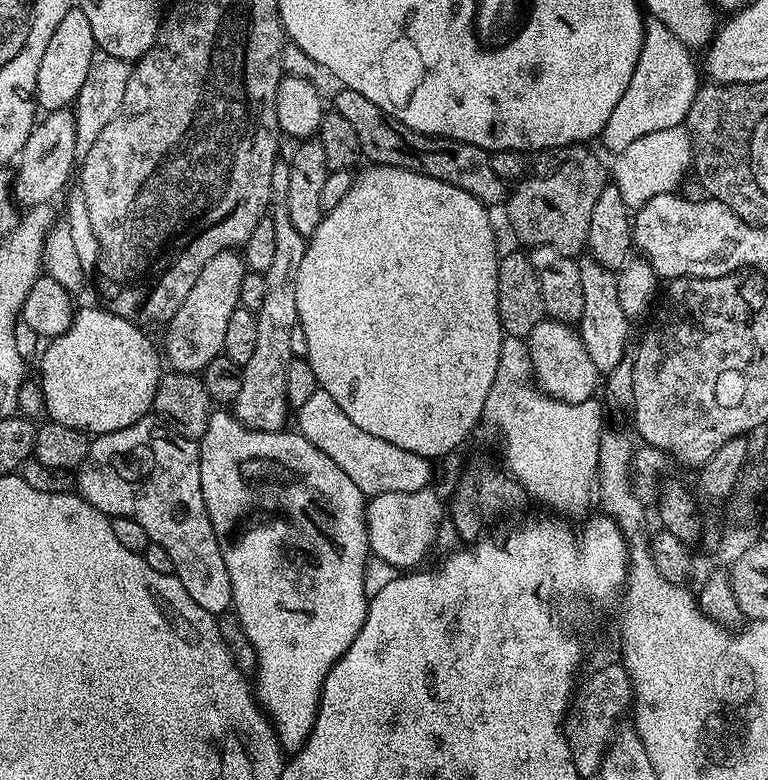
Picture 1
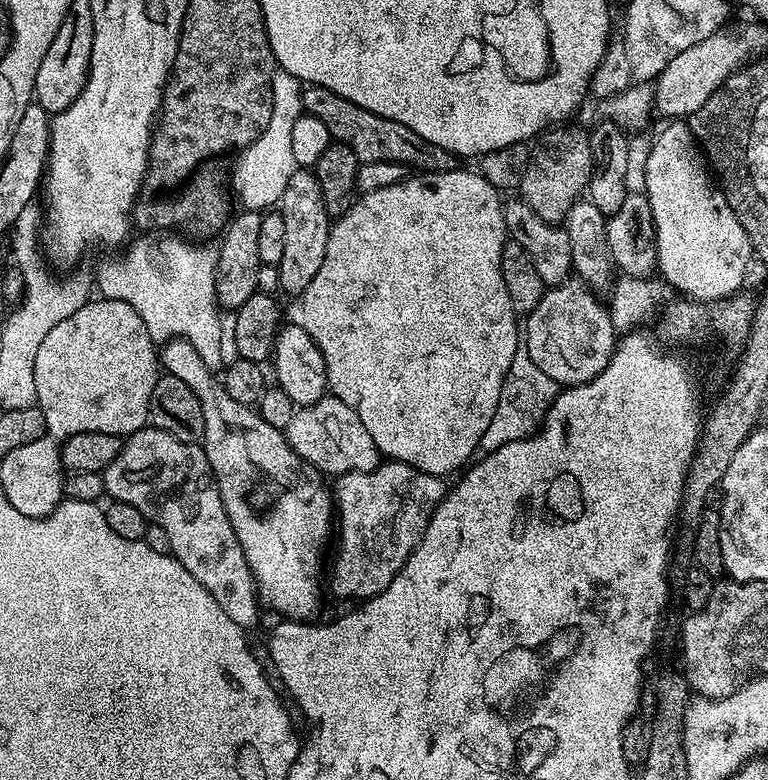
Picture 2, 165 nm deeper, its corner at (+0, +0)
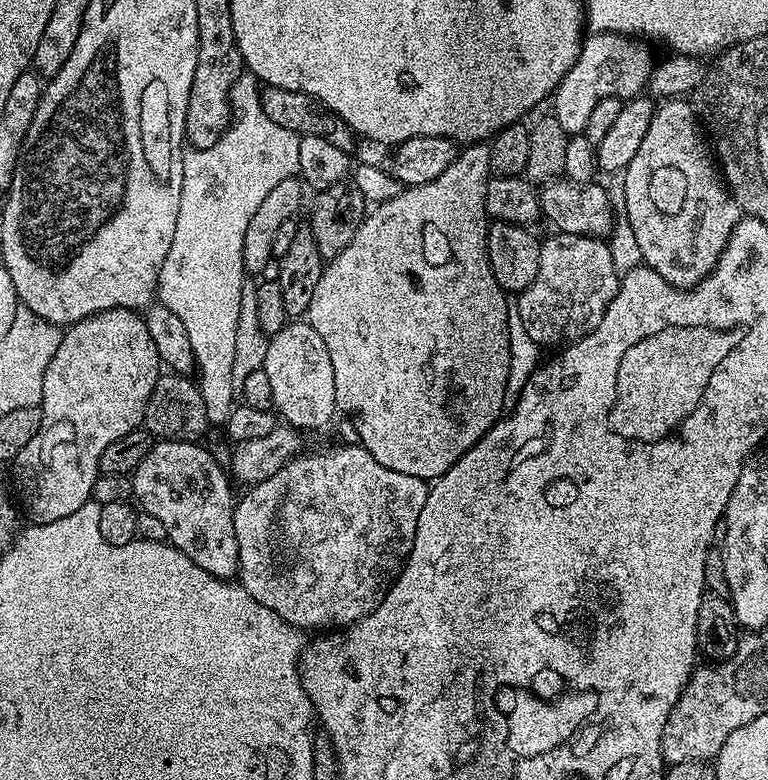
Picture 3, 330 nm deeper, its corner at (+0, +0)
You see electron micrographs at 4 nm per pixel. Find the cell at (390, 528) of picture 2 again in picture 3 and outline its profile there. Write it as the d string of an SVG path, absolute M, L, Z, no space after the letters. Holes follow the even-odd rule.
M351 442L345 448L336 448L333 452L320 452L317 456L297 454L292 460L287 460L280 470L270 474L260 484L251 485L244 497L235 501L232 517L234 518L234 538L238 538L238 583L240 587L254 598L254 602L262 602L262 606L270 606L283 620L290 622L301 630L320 628L316 630L339 630L363 616L369 616L382 602L388 593L388 588L396 579L396 573L404 567L408 552L412 549L414 534L418 530L418 514L422 514L422 506L426 506L426 494L429 485L422 478L414 478L414 474L398 474L398 470L390 470L374 458L359 443Z

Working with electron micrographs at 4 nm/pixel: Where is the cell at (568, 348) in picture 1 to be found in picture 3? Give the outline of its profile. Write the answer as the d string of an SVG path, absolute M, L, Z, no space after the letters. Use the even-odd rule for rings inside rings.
M565 232L552 234L548 241L545 239L540 245L538 278L534 278L528 289L518 296L518 307L526 332L539 346L567 346L573 340L581 340L590 330L594 330L594 326L598 326L598 322L602 322L602 314L606 314L614 294L620 288L620 277L621 273L614 270L614 258L610 258L608 245L601 237Z

